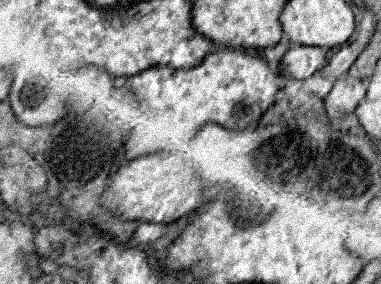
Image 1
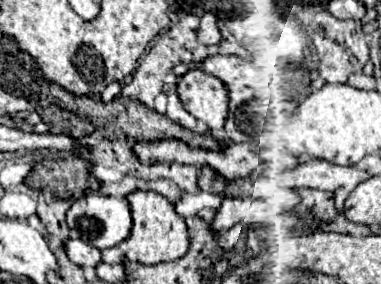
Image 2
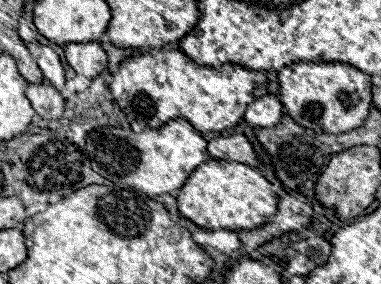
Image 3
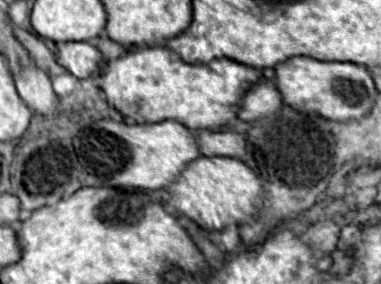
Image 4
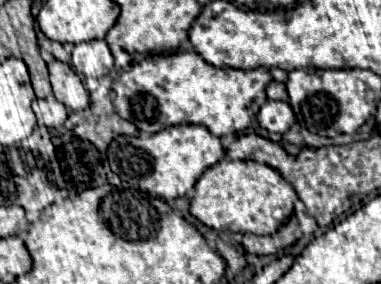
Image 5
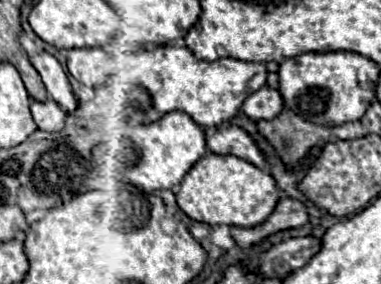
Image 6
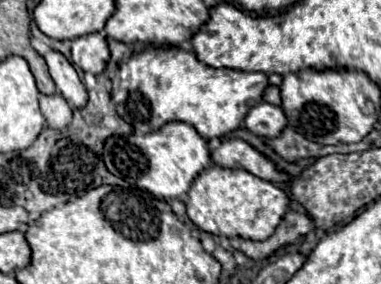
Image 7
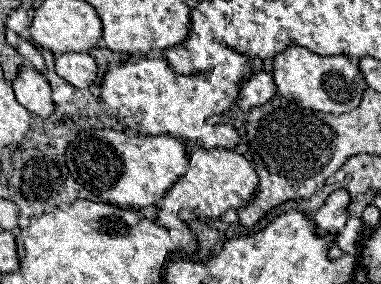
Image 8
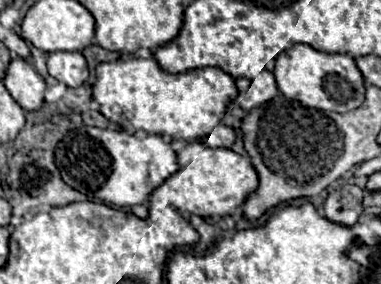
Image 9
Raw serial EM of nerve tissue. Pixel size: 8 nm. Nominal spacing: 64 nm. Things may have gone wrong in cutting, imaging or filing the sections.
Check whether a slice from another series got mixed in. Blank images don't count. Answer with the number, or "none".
2

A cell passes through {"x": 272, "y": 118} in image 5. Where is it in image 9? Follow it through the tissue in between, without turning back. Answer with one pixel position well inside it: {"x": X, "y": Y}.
{"x": 260, "y": 87}

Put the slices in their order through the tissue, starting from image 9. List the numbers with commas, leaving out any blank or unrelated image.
9, 8, 4, 1, 3, 6, 7, 5

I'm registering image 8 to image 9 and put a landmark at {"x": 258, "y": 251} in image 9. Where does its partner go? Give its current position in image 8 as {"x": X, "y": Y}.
{"x": 253, "y": 251}

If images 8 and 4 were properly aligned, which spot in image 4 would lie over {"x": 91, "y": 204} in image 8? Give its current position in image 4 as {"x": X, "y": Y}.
{"x": 96, "y": 191}

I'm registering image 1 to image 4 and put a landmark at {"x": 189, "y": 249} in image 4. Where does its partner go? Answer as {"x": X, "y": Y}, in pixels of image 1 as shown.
{"x": 184, "y": 242}

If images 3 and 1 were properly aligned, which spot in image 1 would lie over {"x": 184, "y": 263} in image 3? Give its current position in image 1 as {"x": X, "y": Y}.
{"x": 188, "y": 256}

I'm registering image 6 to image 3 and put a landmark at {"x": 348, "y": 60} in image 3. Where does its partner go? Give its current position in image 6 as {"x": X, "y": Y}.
{"x": 350, "y": 48}

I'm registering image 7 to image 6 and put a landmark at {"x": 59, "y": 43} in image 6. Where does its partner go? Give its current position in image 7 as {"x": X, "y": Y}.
{"x": 61, "y": 35}

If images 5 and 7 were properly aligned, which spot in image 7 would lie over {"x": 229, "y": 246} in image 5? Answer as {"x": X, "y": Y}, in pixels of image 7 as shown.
{"x": 228, "y": 251}

